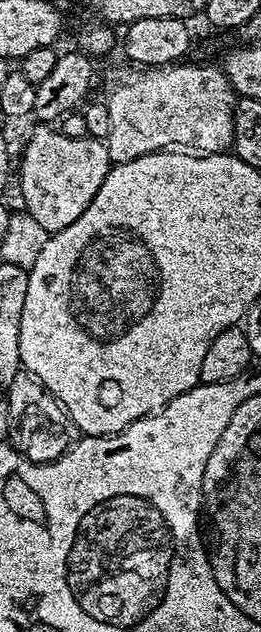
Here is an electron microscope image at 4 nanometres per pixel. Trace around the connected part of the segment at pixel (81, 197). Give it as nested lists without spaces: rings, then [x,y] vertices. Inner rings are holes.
[[[45,125],[41,135],[33,135],[29,139],[29,144],[25,147],[25,152],[21,155],[21,195],[25,198],[24,210],[39,224],[43,225],[48,233],[62,231],[79,217],[91,205],[95,193],[99,193],[99,185],[107,177],[111,166],[108,146],[100,139],[88,137],[67,137],[61,134],[60,130]]]

